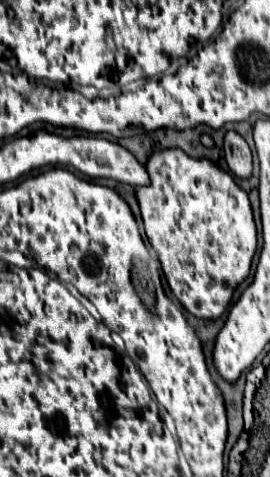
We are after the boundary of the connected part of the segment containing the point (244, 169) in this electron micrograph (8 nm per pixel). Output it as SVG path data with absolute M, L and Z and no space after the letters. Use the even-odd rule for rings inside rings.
M228 131L224 137L224 157L230 171L238 179L250 179L252 175L252 153L248 143L236 133Z

